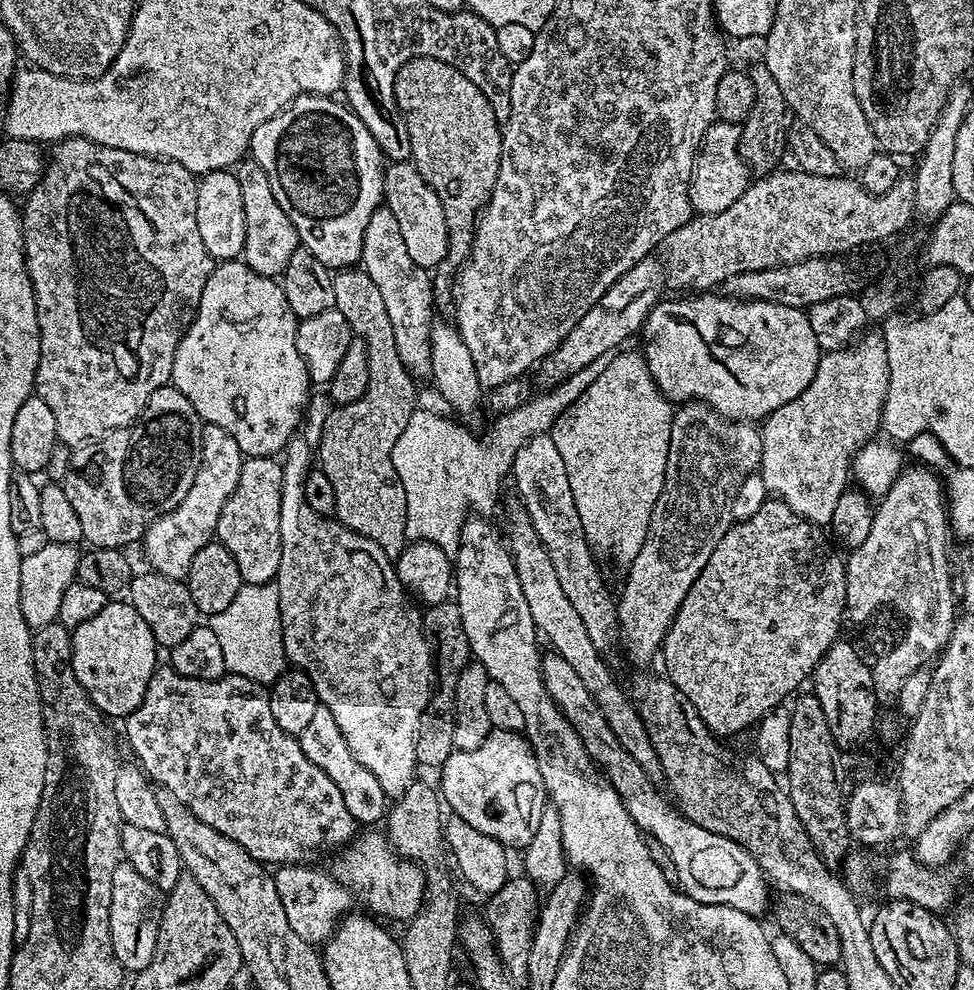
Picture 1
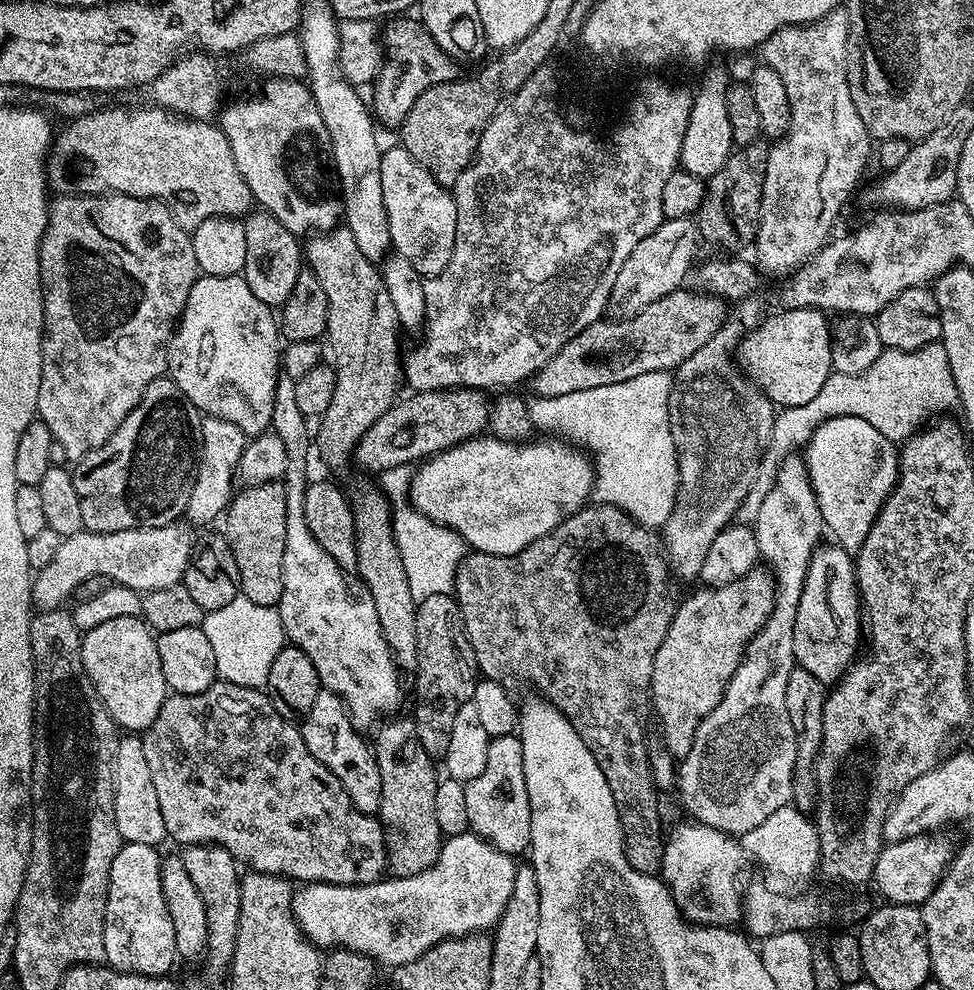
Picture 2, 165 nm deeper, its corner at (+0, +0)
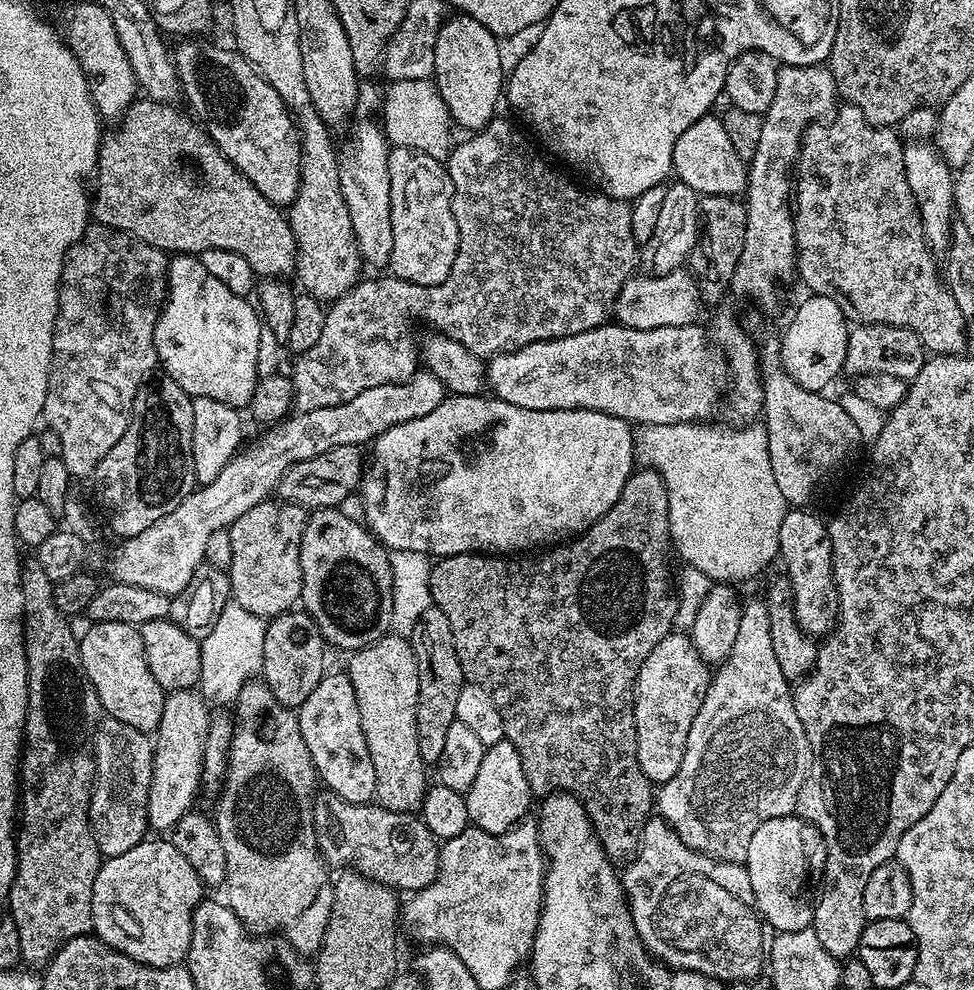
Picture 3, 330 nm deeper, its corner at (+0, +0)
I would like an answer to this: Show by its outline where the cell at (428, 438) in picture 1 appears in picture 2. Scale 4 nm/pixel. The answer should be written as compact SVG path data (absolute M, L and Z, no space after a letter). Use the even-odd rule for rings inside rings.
M406 464L391 467L379 473L378 487L392 507L392 532L402 559L409 583L410 594L417 600L425 600L433 594L451 595L455 589L458 562L467 555L468 547L456 531L434 523L410 503L413 469Z

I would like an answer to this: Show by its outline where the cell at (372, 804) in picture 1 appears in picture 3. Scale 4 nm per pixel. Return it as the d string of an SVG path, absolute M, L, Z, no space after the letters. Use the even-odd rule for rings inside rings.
M329 671L314 686L310 698L298 709L298 726L302 730L302 742L310 750L312 765L321 785L328 787L331 795L351 804L369 803L376 795L374 762L370 762L370 750L366 750L366 734L362 734L362 718L358 714L358 698L354 698L354 686L347 671Z

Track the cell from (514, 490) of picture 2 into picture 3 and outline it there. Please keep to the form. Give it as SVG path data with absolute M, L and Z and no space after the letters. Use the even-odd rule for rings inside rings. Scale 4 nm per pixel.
M449 395L441 404L434 406L430 414L390 426L382 435L371 441L370 449L376 457L371 457L364 473L364 479L358 489L358 495L364 504L363 523L381 545L393 551L423 552L432 558L453 556L463 552L481 554L520 554L525 550L536 550L541 546L555 546L577 534L587 532L588 528L622 494L622 486L632 477L634 471L634 428L629 421L589 408L571 408L570 410L526 410L510 402L502 402L487 395L453 396Z

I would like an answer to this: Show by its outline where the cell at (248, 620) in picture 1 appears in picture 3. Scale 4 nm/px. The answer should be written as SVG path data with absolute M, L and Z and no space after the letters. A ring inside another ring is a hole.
M229 602L226 610L218 617L218 623L214 630L206 634L206 638L200 641L200 653L202 654L202 670L200 671L200 682L198 691L209 705L228 704L235 705L238 694L246 687L253 678L261 675L262 666L262 642L266 642L266 630L268 629L265 617L258 614L250 614L250 610L242 610L235 602Z

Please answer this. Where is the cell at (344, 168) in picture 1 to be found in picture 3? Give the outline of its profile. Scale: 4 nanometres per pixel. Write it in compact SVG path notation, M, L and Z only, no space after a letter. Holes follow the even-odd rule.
M184 38L179 41L180 44L174 48L174 59L176 62L176 73L180 79L180 87L182 89L183 99L188 99L187 107L194 113L195 119L199 121L205 132L211 136L212 141L220 148L220 153L236 166L236 169L243 174L247 180L254 182L254 186L261 194L277 206L287 206L294 202L294 198L300 189L300 137L296 131L296 123L292 120L292 115L288 112L287 106L282 102L282 98L278 94L278 90L274 90L274 86L270 86L270 82L266 82L266 78L262 78L256 72L256 69L240 55L239 52L231 47L219 48L216 44L207 44L204 38Z

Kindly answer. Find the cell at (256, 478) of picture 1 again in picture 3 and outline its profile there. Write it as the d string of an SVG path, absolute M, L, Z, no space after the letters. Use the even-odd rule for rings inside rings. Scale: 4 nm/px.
M269 498L246 510L228 529L234 554L226 571L232 583L232 600L242 610L271 618L297 607L302 590L300 543L308 517L302 506Z

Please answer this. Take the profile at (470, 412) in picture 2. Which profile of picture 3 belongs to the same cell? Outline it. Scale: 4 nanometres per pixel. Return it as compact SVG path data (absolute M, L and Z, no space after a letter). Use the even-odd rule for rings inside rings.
M357 445L334 446L326 450L326 454L318 454L314 458L306 458L286 474L282 474L280 485L275 490L275 495L285 504L297 504L306 510L317 508L339 508L347 495L359 489L366 471L366 456Z

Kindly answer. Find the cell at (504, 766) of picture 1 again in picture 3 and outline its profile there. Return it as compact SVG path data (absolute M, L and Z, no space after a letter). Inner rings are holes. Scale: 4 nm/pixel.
M500 740L485 747L482 763L478 766L478 775L474 777L474 786L465 795L471 827L480 828L486 834L502 834L520 823L529 815L534 793L522 774L522 758L514 750L514 742Z

